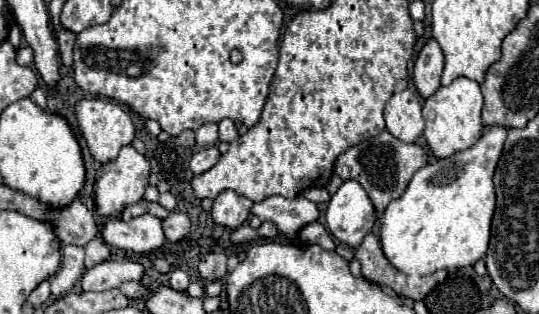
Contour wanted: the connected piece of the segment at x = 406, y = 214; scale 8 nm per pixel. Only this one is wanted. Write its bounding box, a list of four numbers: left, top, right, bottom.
[379,125,507,275]

